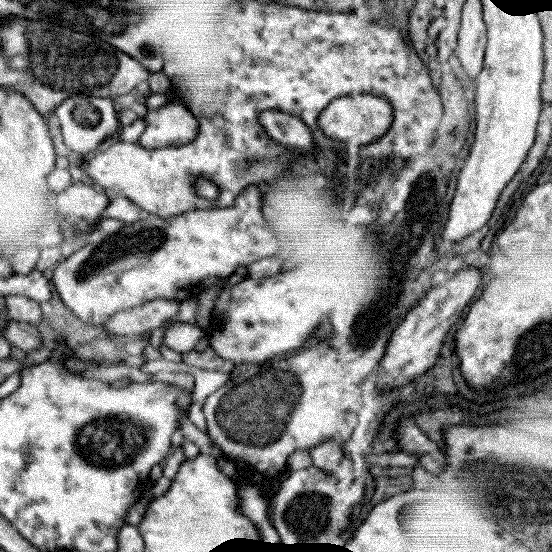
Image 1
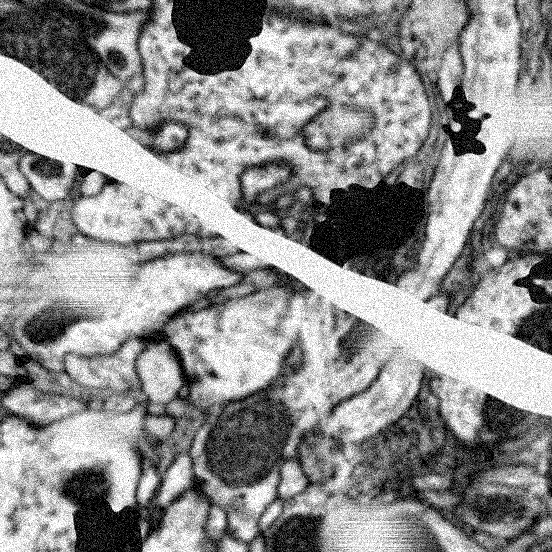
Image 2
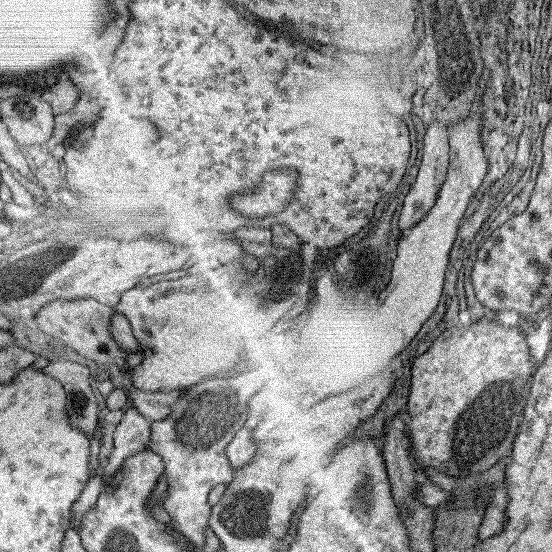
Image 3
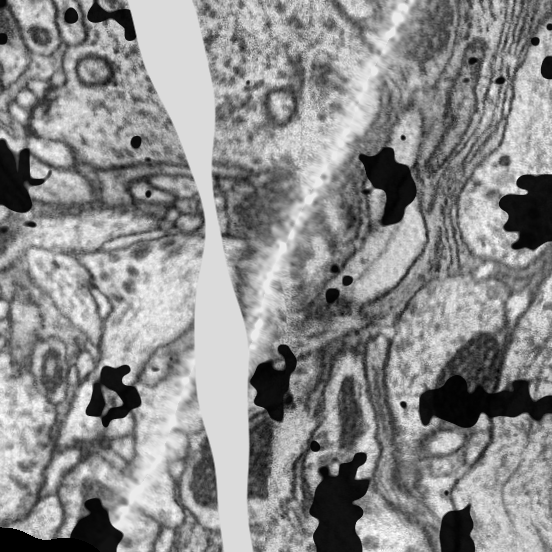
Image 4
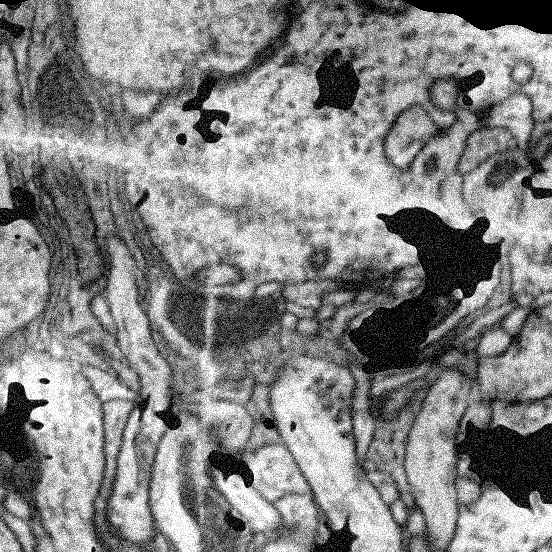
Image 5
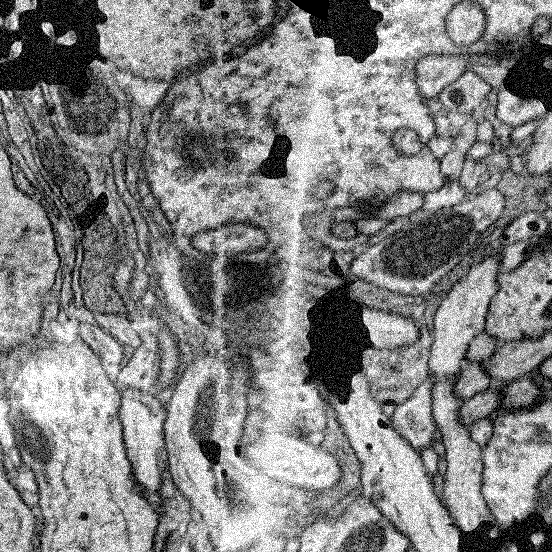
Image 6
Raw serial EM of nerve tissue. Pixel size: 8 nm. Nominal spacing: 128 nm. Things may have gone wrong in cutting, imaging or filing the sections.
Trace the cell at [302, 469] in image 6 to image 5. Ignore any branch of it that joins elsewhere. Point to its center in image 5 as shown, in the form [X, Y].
[262, 517]

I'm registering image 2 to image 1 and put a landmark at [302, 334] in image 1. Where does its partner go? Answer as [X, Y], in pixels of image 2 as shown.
[285, 364]

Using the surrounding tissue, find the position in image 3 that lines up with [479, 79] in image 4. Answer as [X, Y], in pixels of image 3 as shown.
[506, 136]

